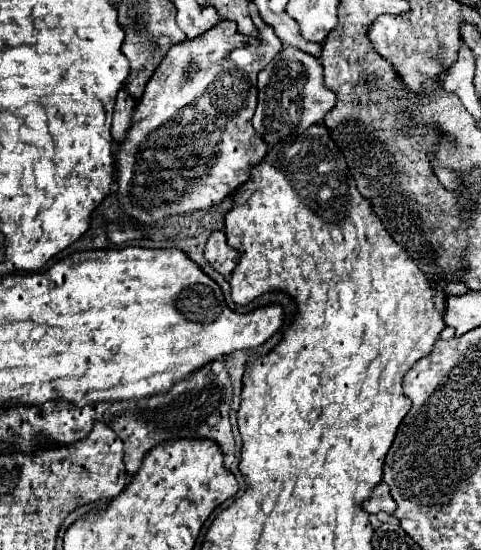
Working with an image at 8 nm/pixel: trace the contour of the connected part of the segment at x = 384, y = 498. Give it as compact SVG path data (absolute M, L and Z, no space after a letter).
M380 483L380 485L374 489L374 495L372 495L362 507L364 507L364 511L368 511L368 513L380 513L380 511L384 511L384 513L394 513L394 511L396 511L396 503L394 503L394 499L392 499L390 489L388 489L386 483Z

